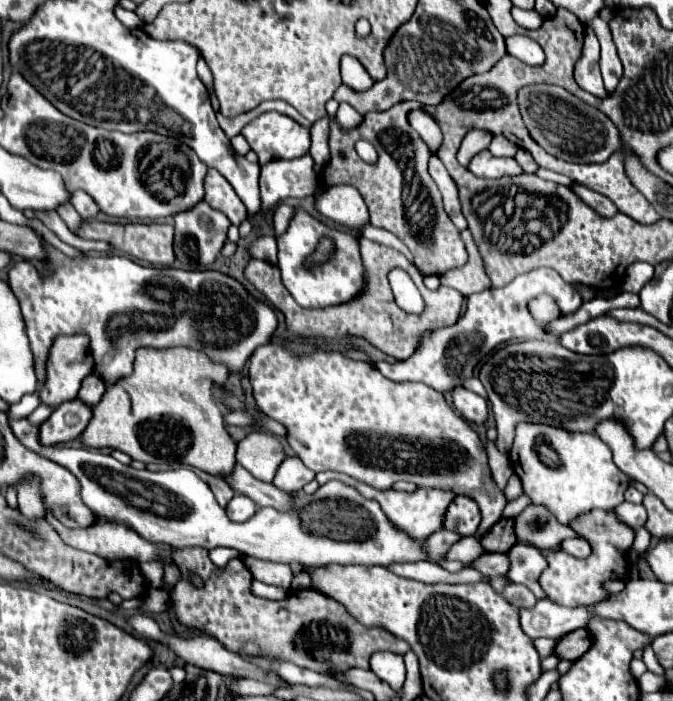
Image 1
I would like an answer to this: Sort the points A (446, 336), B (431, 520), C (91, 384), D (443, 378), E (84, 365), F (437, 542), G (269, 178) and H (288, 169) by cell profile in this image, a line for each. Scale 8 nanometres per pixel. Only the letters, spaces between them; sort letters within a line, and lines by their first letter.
A D
B
C
E
F
G H

